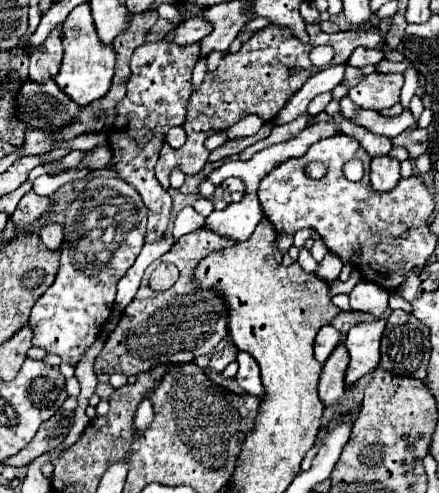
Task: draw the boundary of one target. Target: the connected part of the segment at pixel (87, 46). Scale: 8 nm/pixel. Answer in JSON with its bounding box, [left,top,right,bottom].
[56,3,116,105]

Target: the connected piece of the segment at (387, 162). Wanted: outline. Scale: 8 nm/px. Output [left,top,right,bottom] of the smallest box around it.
[370,155,400,191]

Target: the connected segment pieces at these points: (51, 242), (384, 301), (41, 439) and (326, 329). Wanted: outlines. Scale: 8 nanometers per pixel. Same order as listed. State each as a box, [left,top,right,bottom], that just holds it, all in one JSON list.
[[40,223,62,251],[350,281,388,317],[6,427,56,467],[314,325,342,363]]

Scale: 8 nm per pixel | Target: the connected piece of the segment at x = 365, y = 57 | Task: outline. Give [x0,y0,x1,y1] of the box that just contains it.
[348,47,384,67]

